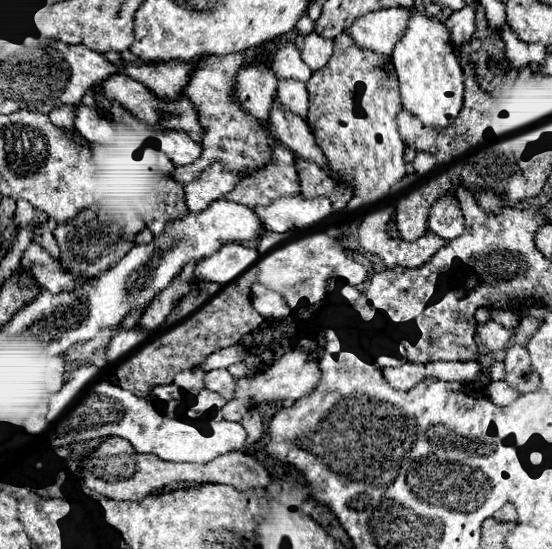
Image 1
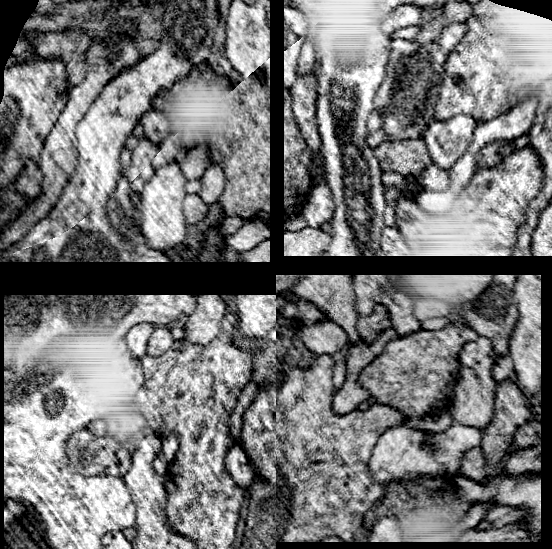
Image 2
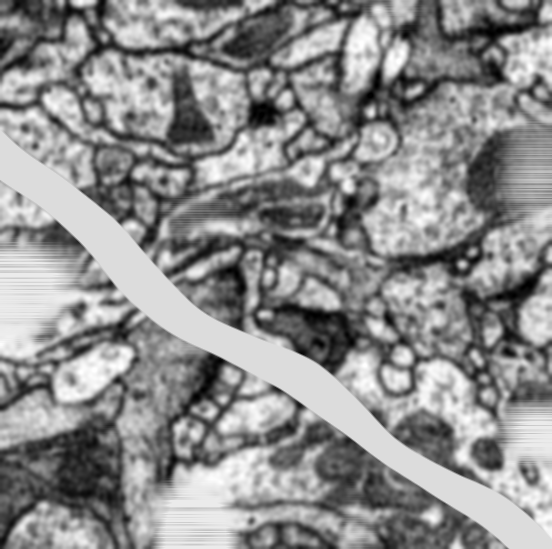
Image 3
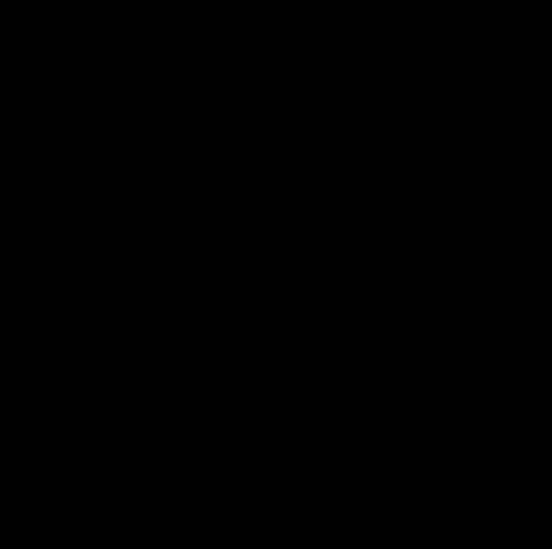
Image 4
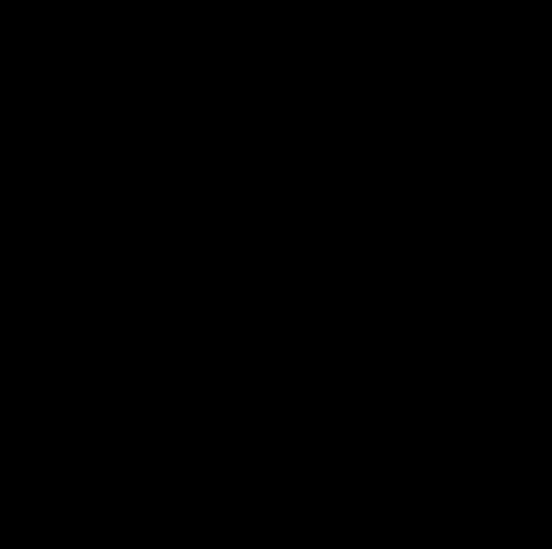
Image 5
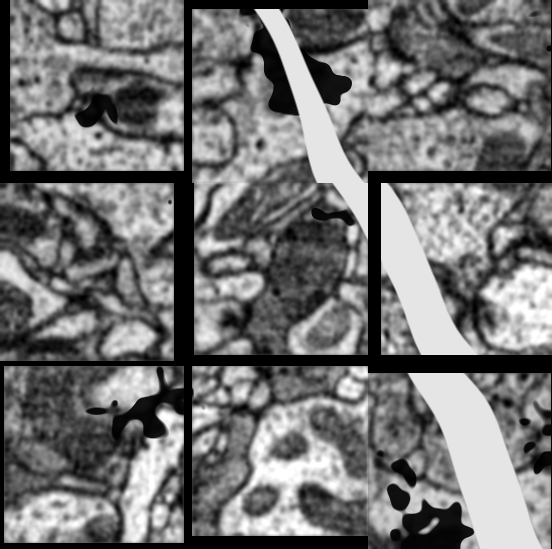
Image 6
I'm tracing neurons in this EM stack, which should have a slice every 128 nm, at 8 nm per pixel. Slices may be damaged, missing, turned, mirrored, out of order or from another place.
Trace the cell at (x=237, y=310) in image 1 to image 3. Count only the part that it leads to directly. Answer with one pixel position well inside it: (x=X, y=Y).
(x=180, y=349)

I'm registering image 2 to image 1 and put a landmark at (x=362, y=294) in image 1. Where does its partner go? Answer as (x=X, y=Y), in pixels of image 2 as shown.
(x=223, y=335)

